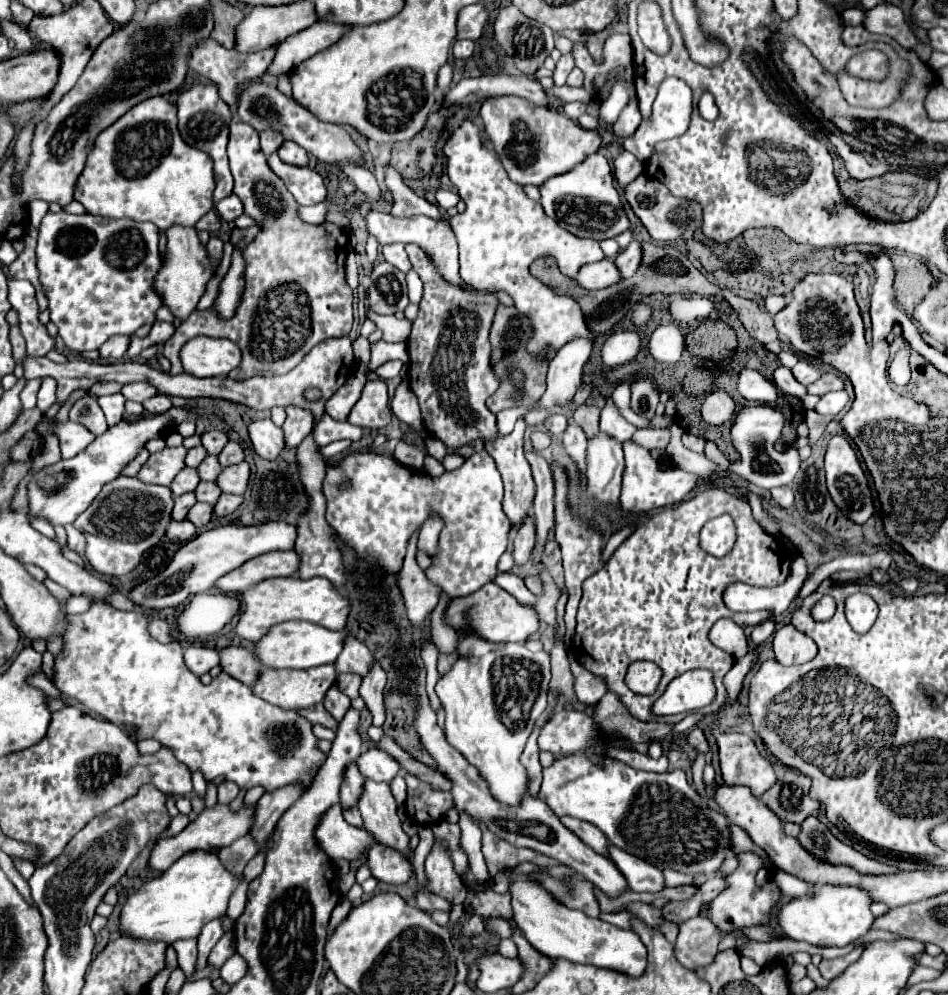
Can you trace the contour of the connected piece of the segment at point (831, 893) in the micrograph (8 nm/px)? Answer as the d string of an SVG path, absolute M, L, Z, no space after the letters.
M814 886L812 896L792 898L776 912L776 924L784 936L792 940L804 940L814 946L846 946L852 940L864 936L874 922L870 912L870 898L854 886Z

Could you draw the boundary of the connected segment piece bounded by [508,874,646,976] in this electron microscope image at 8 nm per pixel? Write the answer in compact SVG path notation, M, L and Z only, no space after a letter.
M514 874L510 878L508 892L512 896L512 912L518 928L540 954L548 958L566 958L576 964L610 968L630 976L638 976L646 968L646 948L642 946L638 934L616 928L598 918L586 918L580 910L566 908L534 876Z

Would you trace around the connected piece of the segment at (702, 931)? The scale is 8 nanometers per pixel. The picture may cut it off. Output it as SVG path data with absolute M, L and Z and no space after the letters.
M704 916L688 918L680 924L680 934L674 946L676 960L688 970L696 970L698 966L706 966L714 960L718 952L720 940L728 932L718 930L714 922Z

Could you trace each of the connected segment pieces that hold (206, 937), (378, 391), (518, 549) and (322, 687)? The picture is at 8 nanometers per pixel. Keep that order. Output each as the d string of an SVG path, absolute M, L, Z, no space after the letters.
M214 918L212 922L208 922L202 928L202 932L198 936L198 970L206 966L208 954L216 946L216 942L222 938L222 934L224 934L224 928L222 928L222 920L220 918Z
M370 380L362 398L356 402L354 410L348 416L350 424L378 430L390 424L390 408L388 408L388 388L384 380Z
M528 518L518 530L514 530L512 534L512 544L514 544L514 550L512 550L512 556L514 556L514 566L524 566L532 554L532 548L534 548L534 524L532 524L532 518Z
M324 664L324 666L316 666L310 670L270 670L270 668L262 668L258 672L258 680L252 684L252 692L260 698L264 698L270 704L276 704L280 708L286 710L300 710L300 708L308 708L318 704L326 690L334 684L336 680L336 668L334 664Z

